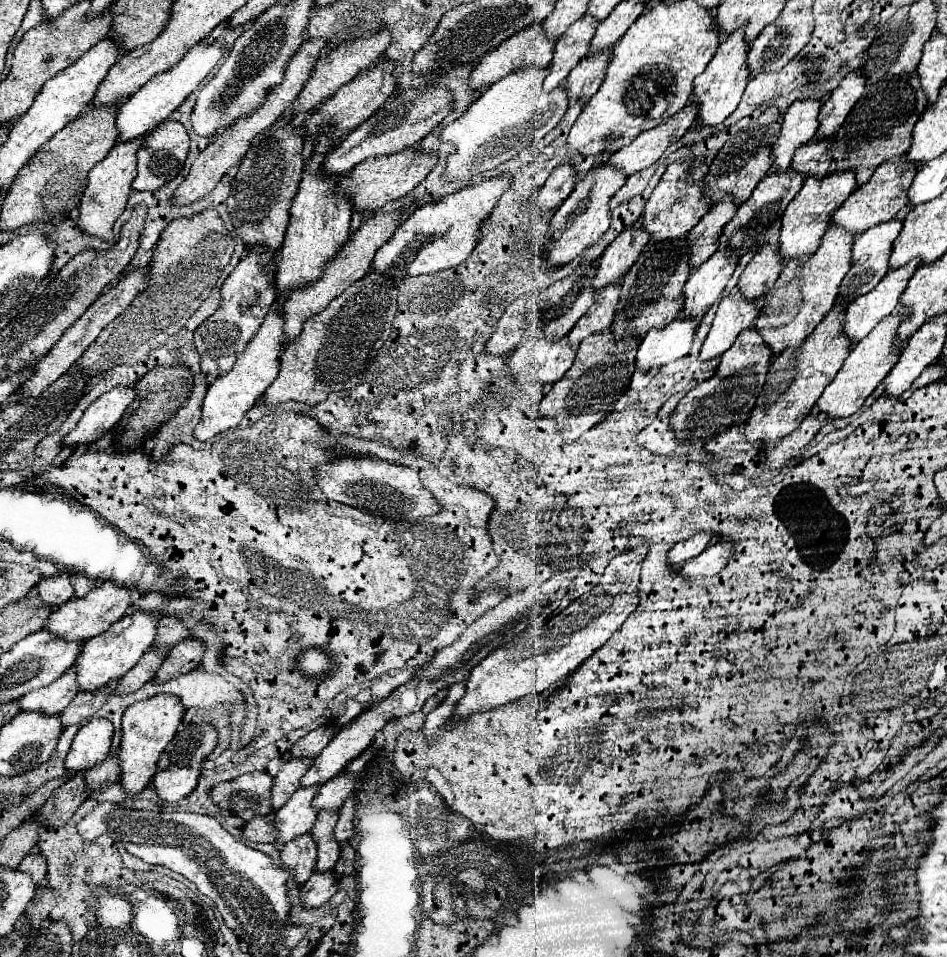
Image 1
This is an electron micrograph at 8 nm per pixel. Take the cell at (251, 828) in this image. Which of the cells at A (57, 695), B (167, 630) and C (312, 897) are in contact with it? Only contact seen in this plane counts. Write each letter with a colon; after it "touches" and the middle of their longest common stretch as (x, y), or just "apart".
A: apart
B: apart
C: apart

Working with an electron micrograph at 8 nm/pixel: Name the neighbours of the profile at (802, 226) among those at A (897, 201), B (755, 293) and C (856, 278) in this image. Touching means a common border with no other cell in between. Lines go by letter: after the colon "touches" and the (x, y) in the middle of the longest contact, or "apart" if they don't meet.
A: touches (840, 206)
B: touches (778, 254)
C: apart

